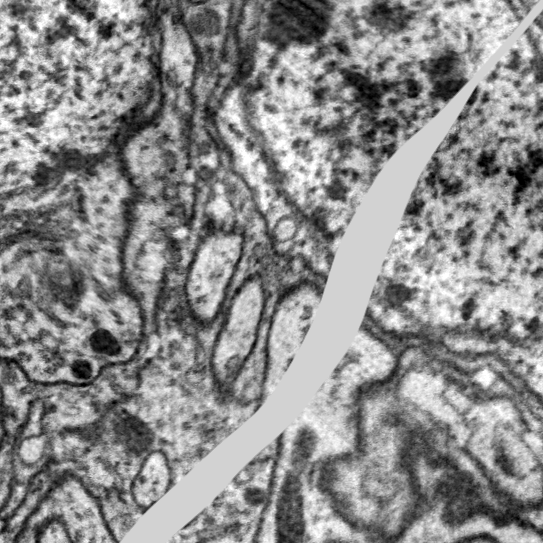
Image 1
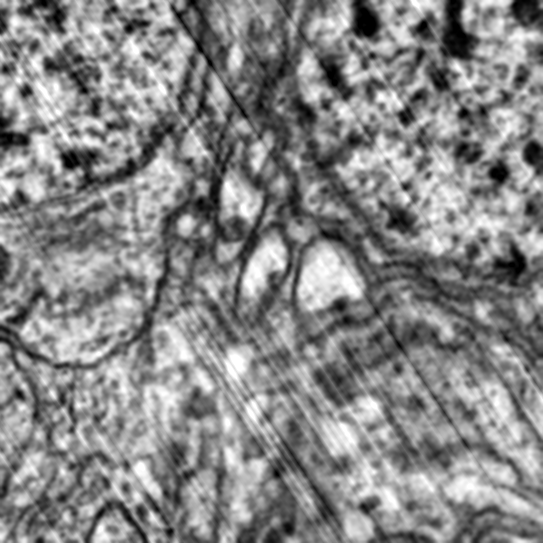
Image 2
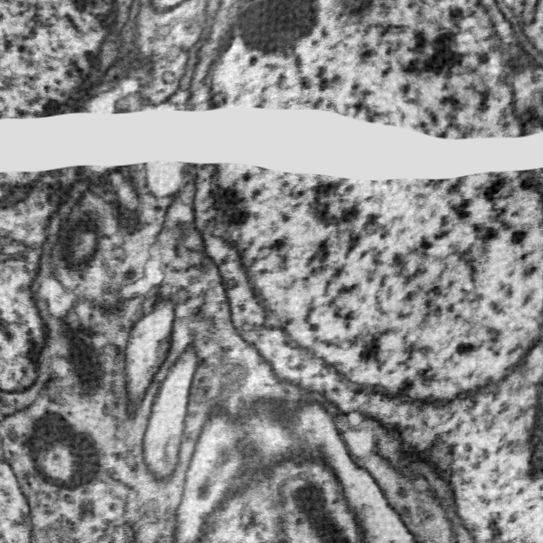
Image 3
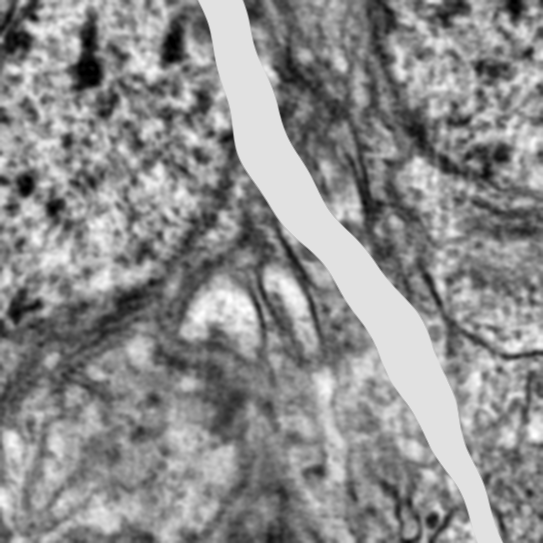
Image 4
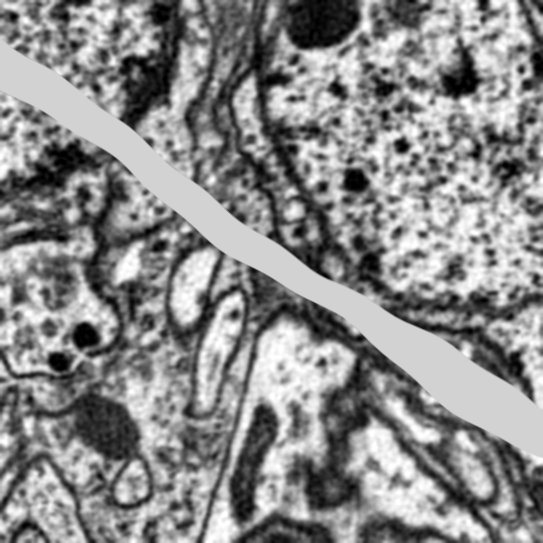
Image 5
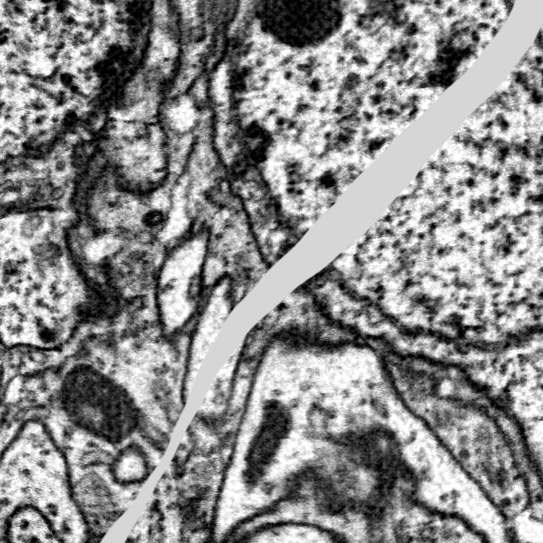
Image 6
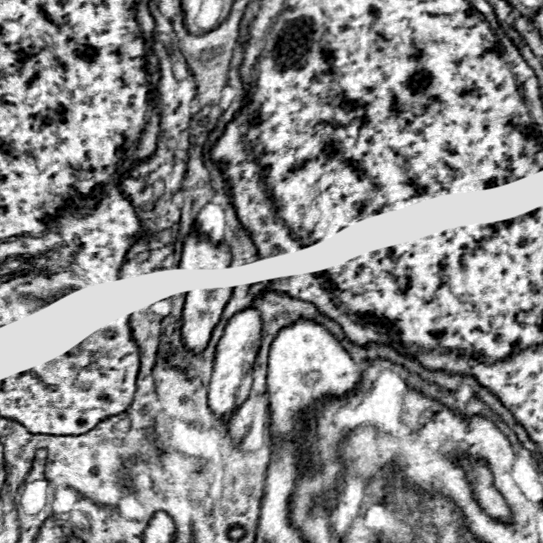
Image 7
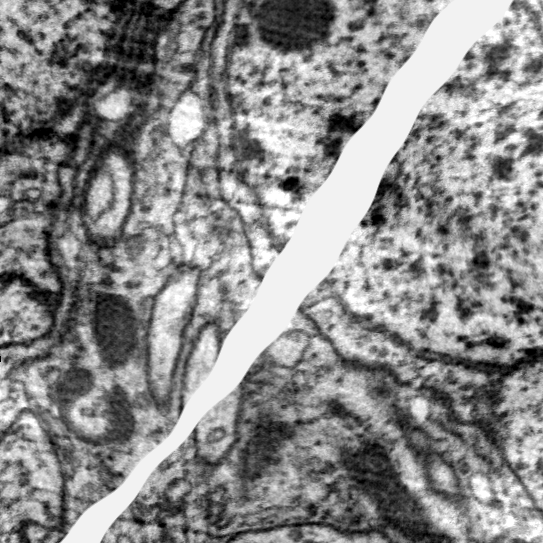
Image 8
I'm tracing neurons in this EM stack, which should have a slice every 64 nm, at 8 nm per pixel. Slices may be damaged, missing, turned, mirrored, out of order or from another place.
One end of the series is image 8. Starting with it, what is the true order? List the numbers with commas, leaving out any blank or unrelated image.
8, 3, 6, 5, 1, 7, 4, 2

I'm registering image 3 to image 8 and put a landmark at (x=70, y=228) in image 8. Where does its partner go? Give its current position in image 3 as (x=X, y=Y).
(x=45, y=273)

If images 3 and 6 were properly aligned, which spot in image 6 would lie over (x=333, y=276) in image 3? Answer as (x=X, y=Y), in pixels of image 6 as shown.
(x=386, y=232)

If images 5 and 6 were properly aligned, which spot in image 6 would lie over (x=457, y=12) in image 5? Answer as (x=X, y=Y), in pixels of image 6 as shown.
(x=440, y=7)

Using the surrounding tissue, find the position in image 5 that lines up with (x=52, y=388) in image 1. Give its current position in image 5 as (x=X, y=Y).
(x=32, y=381)

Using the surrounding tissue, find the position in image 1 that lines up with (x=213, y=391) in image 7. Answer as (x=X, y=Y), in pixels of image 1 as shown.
(x=219, y=345)

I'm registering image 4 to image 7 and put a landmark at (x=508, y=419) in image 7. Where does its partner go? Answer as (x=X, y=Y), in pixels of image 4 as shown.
(x=15, y=395)

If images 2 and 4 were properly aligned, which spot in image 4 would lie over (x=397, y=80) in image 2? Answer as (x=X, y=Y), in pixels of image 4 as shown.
(x=144, y=108)

